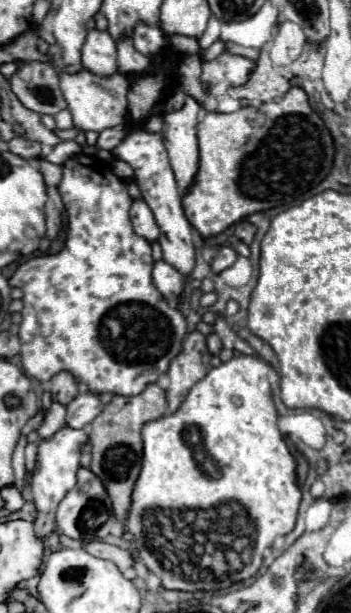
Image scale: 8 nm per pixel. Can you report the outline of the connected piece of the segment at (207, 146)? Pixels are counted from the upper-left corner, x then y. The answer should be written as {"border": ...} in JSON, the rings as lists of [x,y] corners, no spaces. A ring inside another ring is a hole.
{"border":[[[291,87],[281,101],[263,103],[257,107],[261,121],[253,115],[253,107],[241,107],[235,113],[207,113],[197,127],[199,137],[199,171],[195,183],[183,197],[183,209],[201,237],[223,233],[229,225],[257,211],[291,205],[313,187],[317,187],[333,169],[335,145],[321,115],[309,105],[307,93],[301,87]]]}

